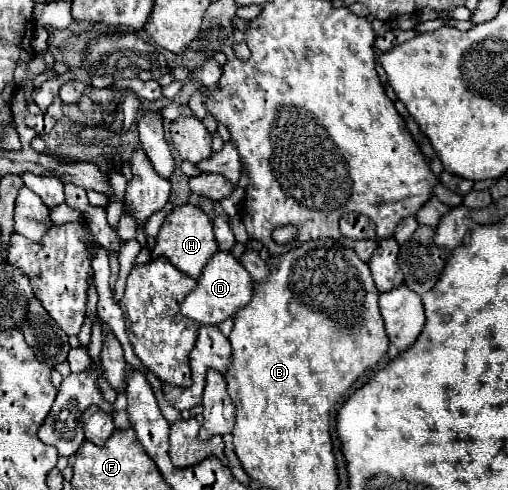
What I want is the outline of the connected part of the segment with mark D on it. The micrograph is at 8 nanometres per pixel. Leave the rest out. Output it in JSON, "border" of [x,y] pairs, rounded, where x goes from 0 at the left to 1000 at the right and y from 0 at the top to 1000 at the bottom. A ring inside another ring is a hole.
{"border":[[[425,512],[417,529],[398,549],[398,561],[386,573],[386,590],[366,602],[358,614],[358,639],[370,651],[390,655],[394,663],[429,663],[445,647],[461,647],[461,639],[488,622],[496,610],[496,569],[488,553],[472,541],[472,533],[461,529],[449,512]]]}

